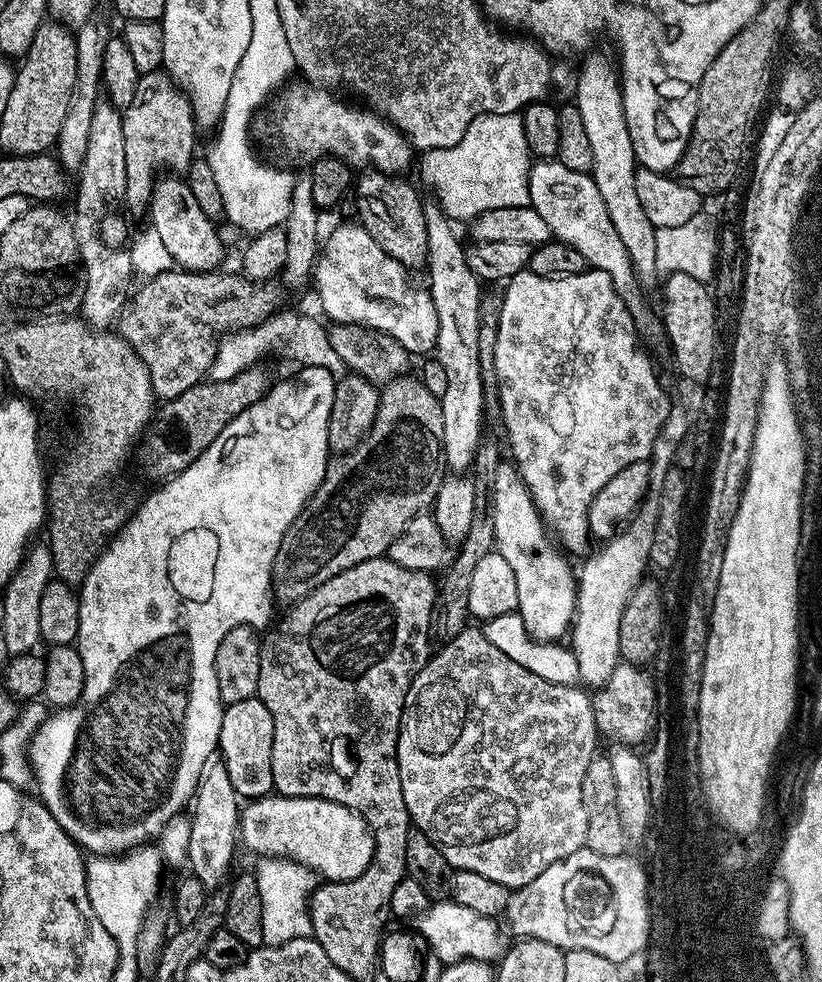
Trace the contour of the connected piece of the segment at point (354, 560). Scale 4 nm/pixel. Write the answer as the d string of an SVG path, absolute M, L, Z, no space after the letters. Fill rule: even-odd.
M405 374L383 385L378 414L364 435L364 441L348 452L333 455L320 485L314 490L298 518L286 530L278 546L272 567L272 595L284 606L296 604L322 582L330 582L342 570L358 566L370 558L385 555L389 546L402 534L402 530L415 516L427 513L436 503L442 479L442 406L440 397L430 394L422 381L412 374Z

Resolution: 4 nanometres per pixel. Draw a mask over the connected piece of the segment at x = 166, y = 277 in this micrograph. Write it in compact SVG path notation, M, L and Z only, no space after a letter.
M169 270L159 273L144 282L141 288L139 285L135 289L134 295L124 305L124 310L118 317L119 335L123 336L124 341L136 351L138 358L146 362L146 370L150 370L152 390L157 397L164 399L165 396L165 401L175 400L209 375L212 364L216 361L217 345L214 343L217 339L216 332L230 334L226 332L232 332L235 328L255 329L277 311L276 306L280 302L280 292L282 293L279 283L253 282L243 274L231 276L224 271L213 270L205 273Z

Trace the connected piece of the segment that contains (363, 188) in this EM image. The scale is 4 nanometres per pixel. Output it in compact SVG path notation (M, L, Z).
M375 170L363 171L355 181L354 192L357 192L356 208L359 223L380 244L386 254L400 262L406 269L413 270L418 266L423 267L428 259L428 235L426 234L426 220L423 199L420 200L415 188L404 182L404 178Z

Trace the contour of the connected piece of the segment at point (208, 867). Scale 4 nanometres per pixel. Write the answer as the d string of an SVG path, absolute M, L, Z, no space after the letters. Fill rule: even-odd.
M213 758L204 767L204 774L194 793L190 819L192 829L186 861L187 871L198 878L205 890L215 890L229 879L232 855L238 849L238 797L234 786L230 786L230 774L223 759Z

